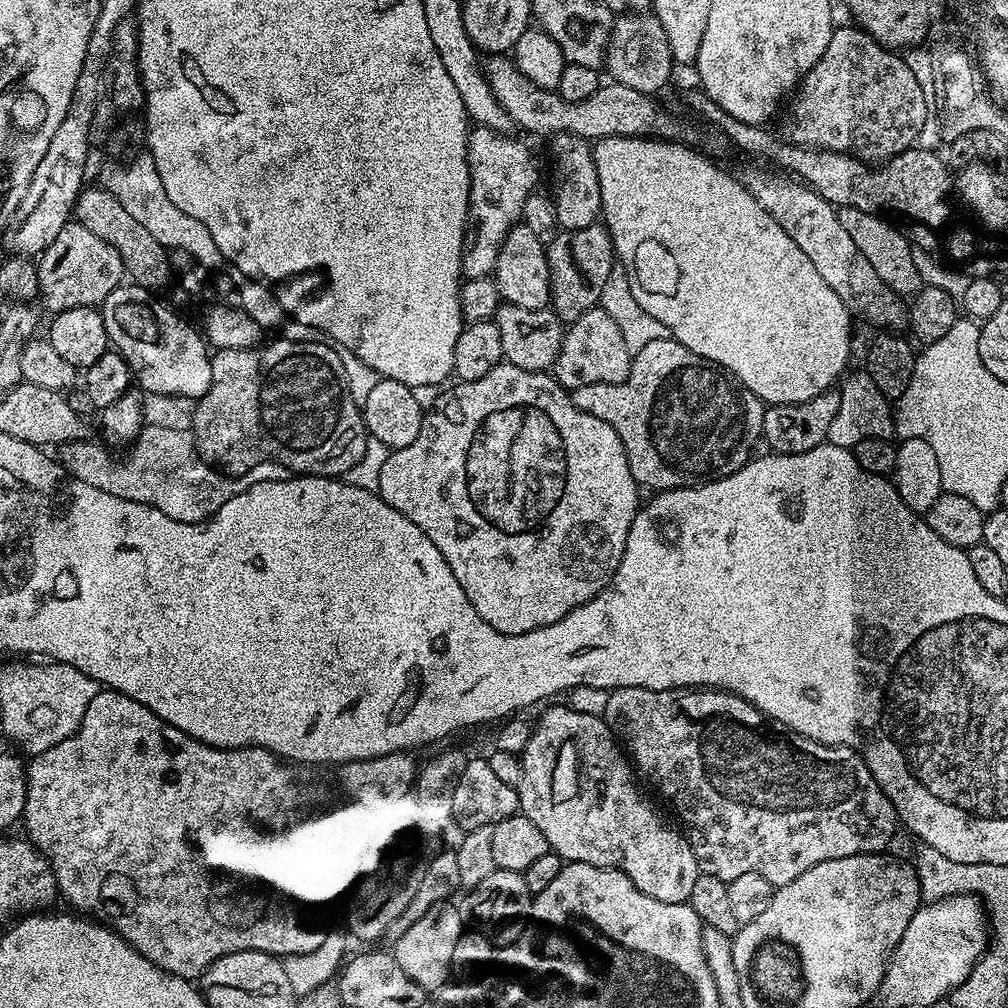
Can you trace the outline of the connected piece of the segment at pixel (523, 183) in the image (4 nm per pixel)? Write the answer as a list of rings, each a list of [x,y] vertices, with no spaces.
[[[473,127],[468,133],[468,169],[470,170],[470,223],[464,234],[464,256],[460,260],[467,278],[492,276],[496,270],[502,242],[512,225],[521,219],[523,204],[536,184],[536,160],[520,140],[492,128]]]

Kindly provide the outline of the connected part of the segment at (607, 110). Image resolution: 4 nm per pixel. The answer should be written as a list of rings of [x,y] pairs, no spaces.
[[[492,54],[483,61],[483,73],[489,82],[490,90],[494,98],[501,104],[509,118],[512,119],[513,125],[517,129],[525,128],[528,132],[533,132],[536,136],[545,136],[551,138],[561,132],[570,132],[573,136],[580,136],[589,142],[598,140],[607,140],[614,136],[647,136],[649,138],[663,138],[673,142],[683,142],[689,146],[699,145],[700,132],[684,116],[675,116],[672,112],[667,112],[659,104],[655,95],[639,92],[630,86],[622,86],[615,82],[604,82],[590,98],[582,98],[582,102],[566,102],[559,92],[549,90],[530,82],[522,70],[518,70],[515,59],[509,58],[504,54]]]

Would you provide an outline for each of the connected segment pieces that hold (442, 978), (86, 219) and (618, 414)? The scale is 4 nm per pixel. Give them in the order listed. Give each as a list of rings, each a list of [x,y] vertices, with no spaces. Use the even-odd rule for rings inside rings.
[[[445,902],[438,906],[430,906],[402,938],[394,941],[394,947],[391,949],[392,957],[402,966],[418,986],[426,990],[439,990],[449,983],[452,976],[452,959],[454,958],[454,945],[458,943],[458,938],[466,931],[466,921],[459,907],[455,908],[455,903]]]
[[[89,185],[81,189],[73,208],[75,221],[86,227],[86,230],[96,238],[102,238],[110,246],[118,250],[122,258],[125,275],[135,284],[144,288],[146,292],[152,292],[169,284],[174,278],[173,268],[170,264],[169,251],[158,240],[154,234],[140,225],[139,221],[131,217],[122,204],[103,186]]]
[[[671,338],[642,346],[631,360],[622,382],[590,382],[590,386],[571,389],[570,395],[578,410],[586,410],[586,414],[594,414],[594,418],[602,418],[602,422],[614,426],[614,434],[622,442],[630,474],[637,485],[651,490],[693,488],[695,484],[734,474],[748,463],[753,455],[752,447],[756,440],[758,444],[764,431],[764,401],[715,364],[709,364]]]

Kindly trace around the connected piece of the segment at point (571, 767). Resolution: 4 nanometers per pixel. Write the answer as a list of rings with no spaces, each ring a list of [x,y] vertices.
[[[576,708],[546,709],[540,717],[535,717],[522,763],[525,777],[536,776],[536,796],[521,795],[520,812],[542,830],[551,851],[573,864],[616,868],[626,874],[642,894],[650,894],[650,898],[658,898],[658,902],[682,904],[688,901],[690,890],[694,890],[694,882],[701,873],[694,850],[690,850],[687,839],[677,829],[676,833],[640,793],[633,765],[603,715],[591,716]]]

